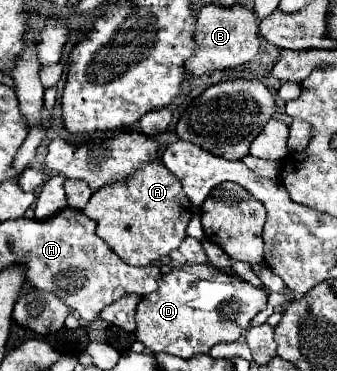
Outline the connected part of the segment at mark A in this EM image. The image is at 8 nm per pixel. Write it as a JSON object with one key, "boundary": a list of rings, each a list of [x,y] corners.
{"boundary":[[[158,162],[142,164],[126,182],[94,192],[82,214],[96,222],[96,234],[130,266],[148,266],[176,250],[192,218],[190,200],[182,194],[178,178]]]}

